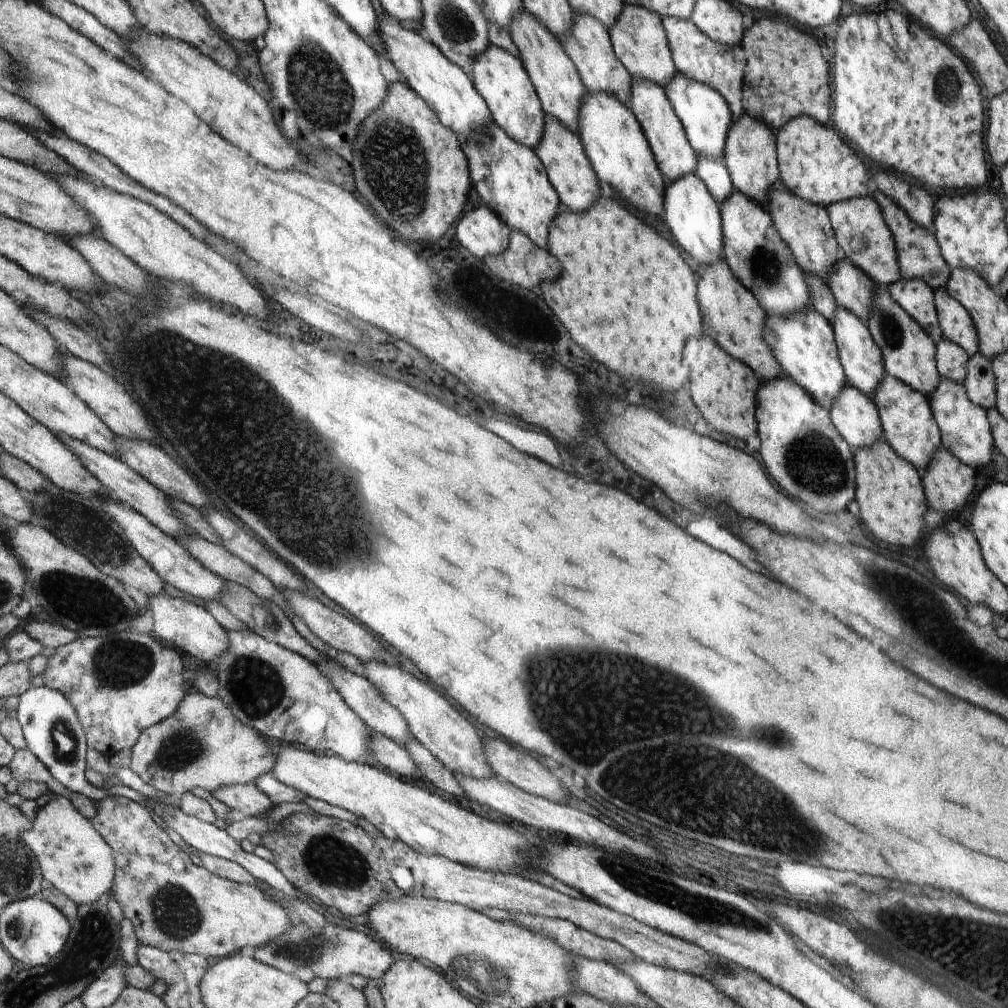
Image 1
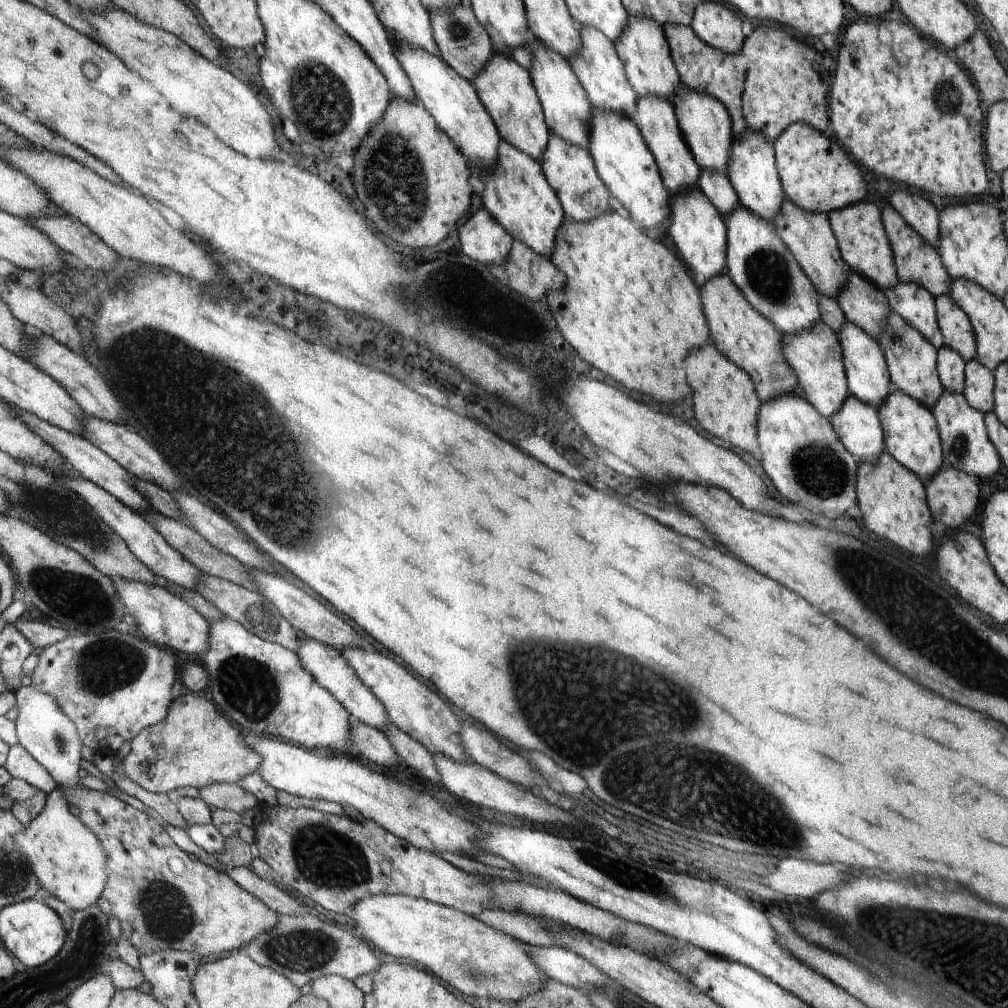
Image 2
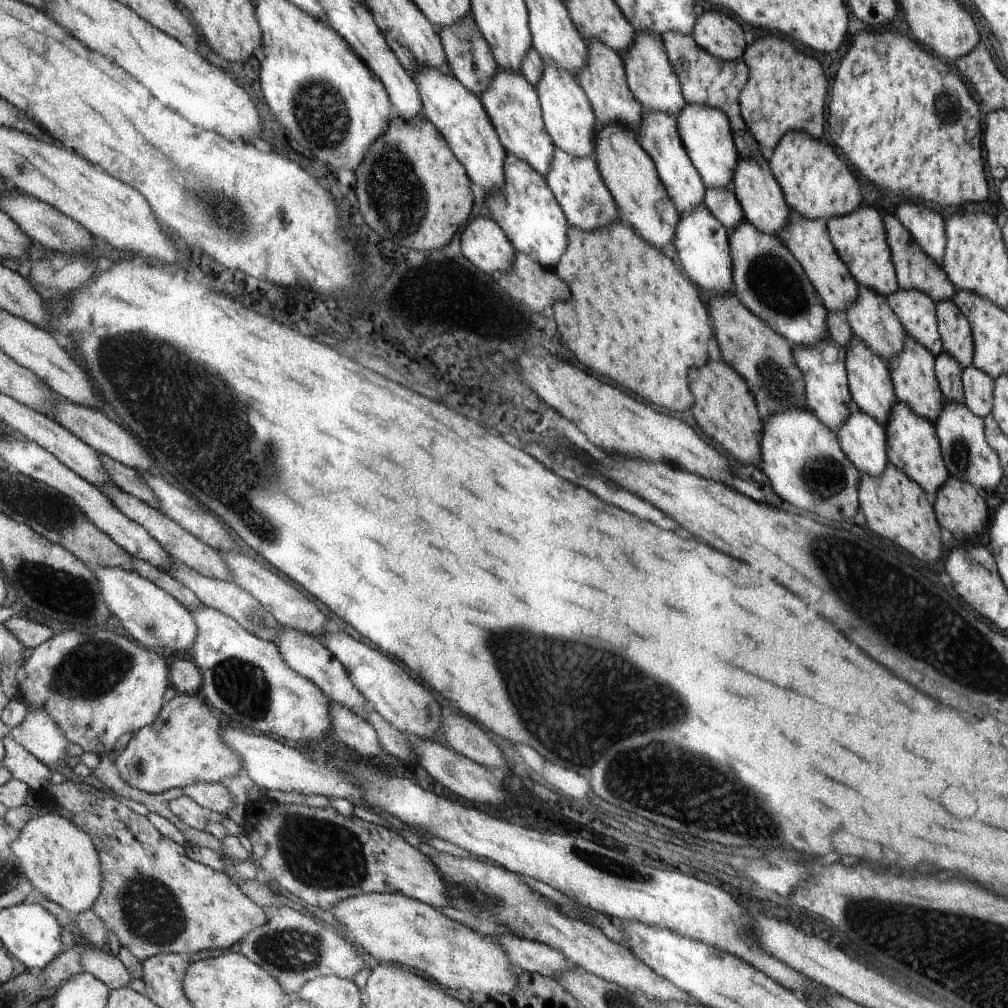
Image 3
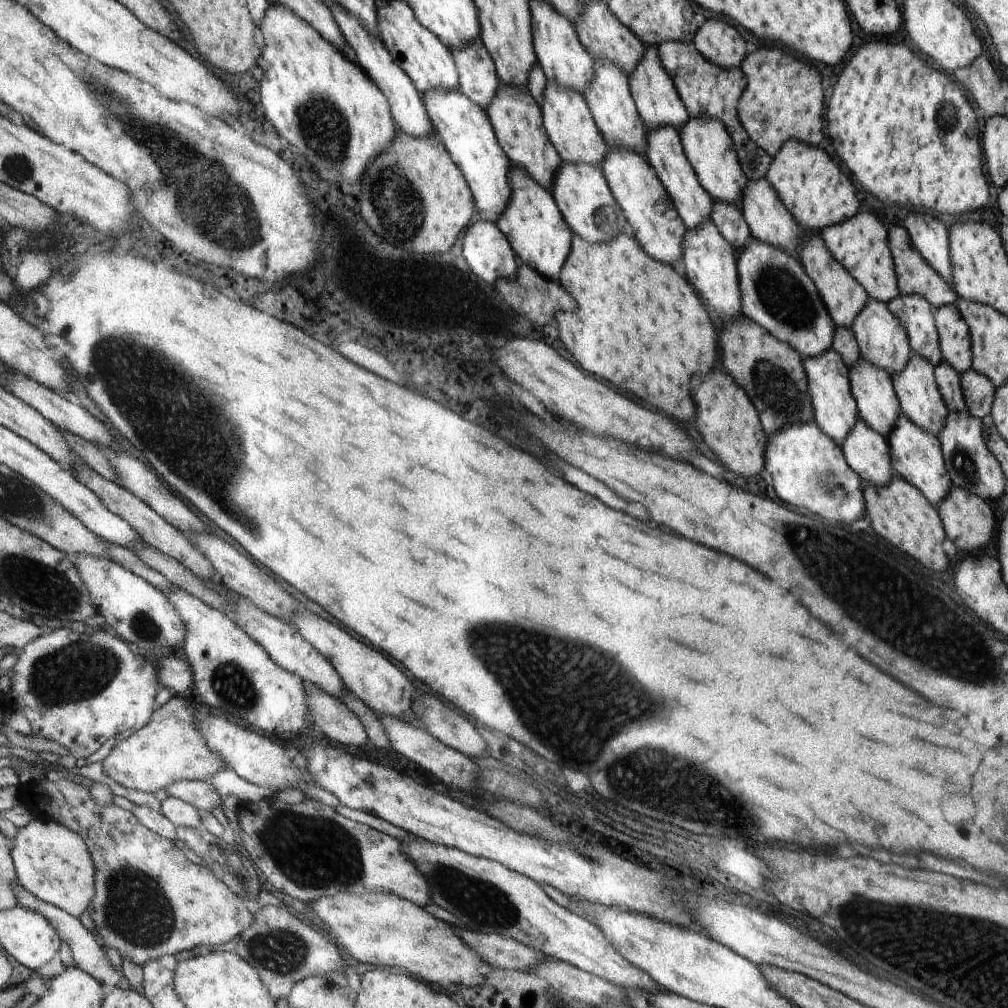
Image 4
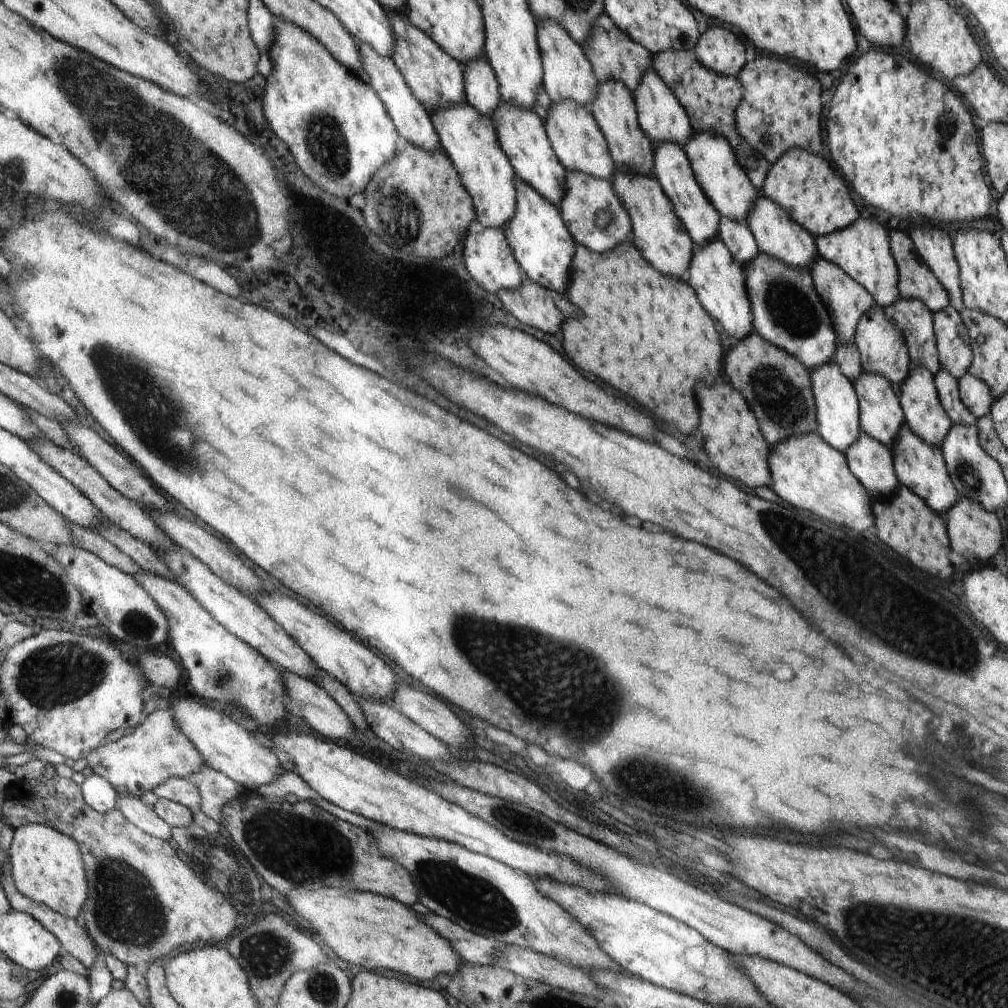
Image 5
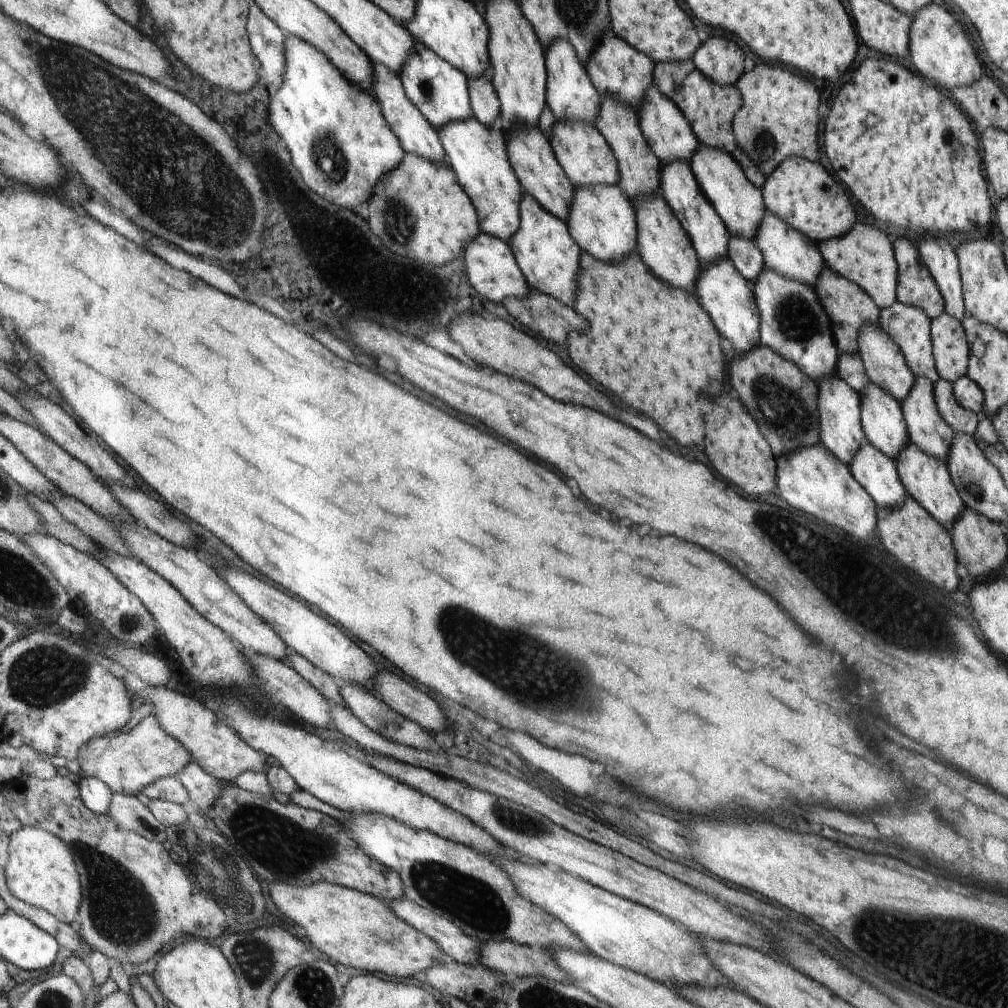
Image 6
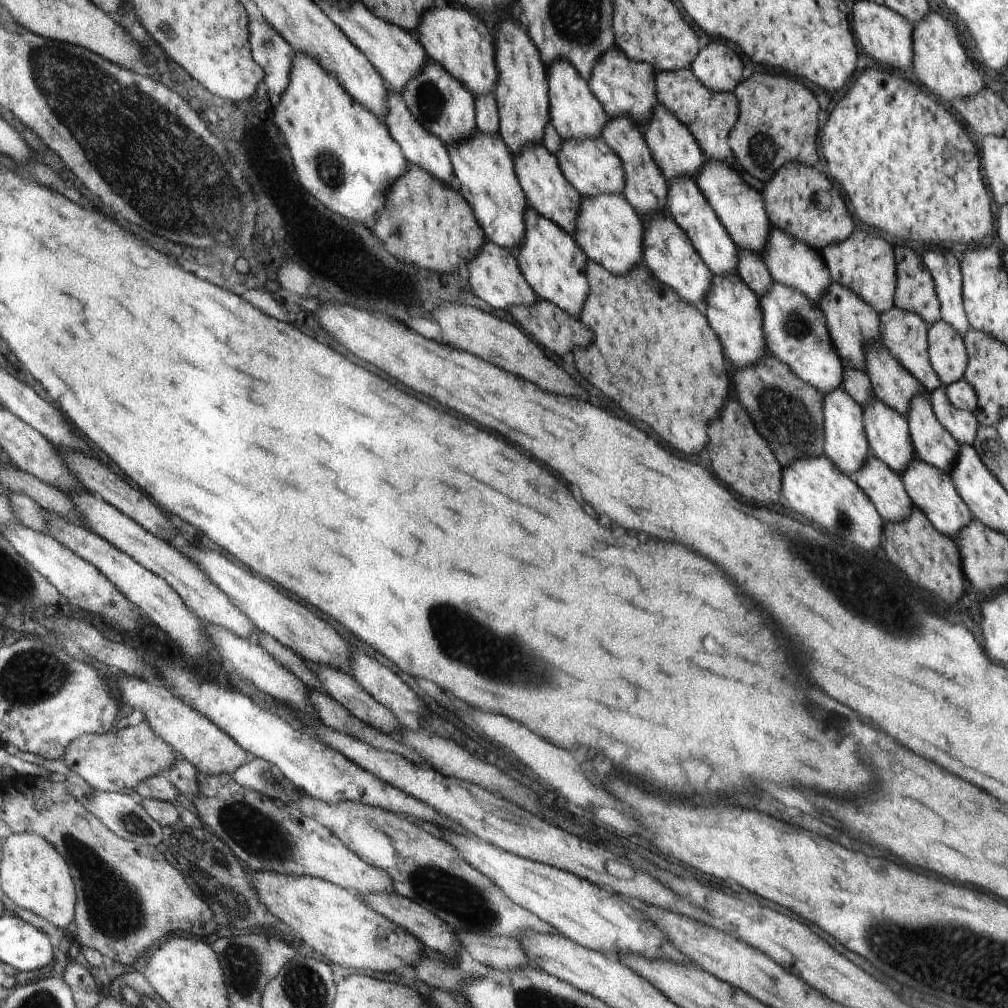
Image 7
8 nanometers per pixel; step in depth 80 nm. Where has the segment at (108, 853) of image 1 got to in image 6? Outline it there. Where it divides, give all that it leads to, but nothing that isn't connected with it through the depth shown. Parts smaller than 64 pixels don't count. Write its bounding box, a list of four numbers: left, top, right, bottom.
[5,827,81,922]

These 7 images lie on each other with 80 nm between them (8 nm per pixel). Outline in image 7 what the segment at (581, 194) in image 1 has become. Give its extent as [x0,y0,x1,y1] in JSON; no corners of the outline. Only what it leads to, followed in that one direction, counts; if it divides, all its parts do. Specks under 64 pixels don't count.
[572,193,645,274]

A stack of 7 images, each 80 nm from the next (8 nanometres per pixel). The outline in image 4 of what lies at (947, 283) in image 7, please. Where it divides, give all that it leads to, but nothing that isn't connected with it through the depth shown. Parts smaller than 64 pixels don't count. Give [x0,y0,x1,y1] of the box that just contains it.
[903,214,951,284]

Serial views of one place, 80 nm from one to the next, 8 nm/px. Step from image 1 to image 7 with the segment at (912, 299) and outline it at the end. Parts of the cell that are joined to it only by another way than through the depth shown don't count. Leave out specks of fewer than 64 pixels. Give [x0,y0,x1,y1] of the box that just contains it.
[879,306,942,392]

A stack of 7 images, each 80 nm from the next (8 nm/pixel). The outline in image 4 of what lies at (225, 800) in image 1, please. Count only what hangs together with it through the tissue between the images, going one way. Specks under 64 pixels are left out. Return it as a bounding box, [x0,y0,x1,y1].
[166,781,221,813]

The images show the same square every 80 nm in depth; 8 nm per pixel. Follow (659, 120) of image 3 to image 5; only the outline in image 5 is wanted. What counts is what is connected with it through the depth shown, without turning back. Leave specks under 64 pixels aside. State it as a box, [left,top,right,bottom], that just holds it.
[654,141,721,248]

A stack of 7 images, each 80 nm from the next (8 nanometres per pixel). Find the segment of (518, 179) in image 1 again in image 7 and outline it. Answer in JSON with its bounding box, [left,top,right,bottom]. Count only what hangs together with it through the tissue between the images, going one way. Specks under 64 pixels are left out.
[516,206,588,316]

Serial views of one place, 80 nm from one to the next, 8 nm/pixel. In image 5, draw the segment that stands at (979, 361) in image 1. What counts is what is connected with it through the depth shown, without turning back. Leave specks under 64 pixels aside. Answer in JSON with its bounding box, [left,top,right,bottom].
[959,372,994,418]

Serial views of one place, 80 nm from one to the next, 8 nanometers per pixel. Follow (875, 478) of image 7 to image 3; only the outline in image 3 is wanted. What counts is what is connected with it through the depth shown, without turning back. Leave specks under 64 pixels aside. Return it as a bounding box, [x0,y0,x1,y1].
[837,406,888,477]

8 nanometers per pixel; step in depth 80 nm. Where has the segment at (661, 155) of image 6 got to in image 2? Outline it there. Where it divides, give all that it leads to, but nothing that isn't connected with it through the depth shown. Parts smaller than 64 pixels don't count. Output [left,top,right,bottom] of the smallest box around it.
[616,16,682,103]

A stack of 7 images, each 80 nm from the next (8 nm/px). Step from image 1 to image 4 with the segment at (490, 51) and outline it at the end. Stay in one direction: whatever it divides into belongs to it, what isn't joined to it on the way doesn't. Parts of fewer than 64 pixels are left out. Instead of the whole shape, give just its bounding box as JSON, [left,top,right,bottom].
[486,84,562,192]

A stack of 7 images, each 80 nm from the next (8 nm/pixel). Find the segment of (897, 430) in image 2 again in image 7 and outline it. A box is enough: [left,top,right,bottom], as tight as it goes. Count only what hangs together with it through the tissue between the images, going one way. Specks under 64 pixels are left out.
[901,454,973,544]

